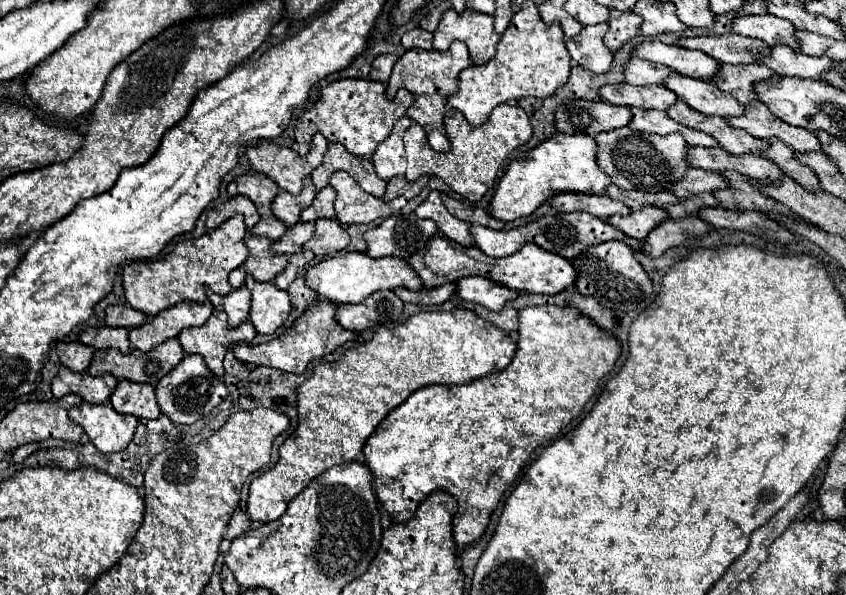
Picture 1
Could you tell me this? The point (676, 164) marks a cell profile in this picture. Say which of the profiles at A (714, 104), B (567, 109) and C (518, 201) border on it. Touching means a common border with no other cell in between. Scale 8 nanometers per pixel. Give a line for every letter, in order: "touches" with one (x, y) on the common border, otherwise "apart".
A: apart
B: touches (611, 129)
C: touches (598, 163)

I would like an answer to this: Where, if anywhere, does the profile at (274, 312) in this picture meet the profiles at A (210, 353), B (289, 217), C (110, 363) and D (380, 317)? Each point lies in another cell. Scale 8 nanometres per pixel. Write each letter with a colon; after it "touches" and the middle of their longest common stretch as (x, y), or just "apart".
A: touches (253, 325)
B: apart
C: apart
D: apart

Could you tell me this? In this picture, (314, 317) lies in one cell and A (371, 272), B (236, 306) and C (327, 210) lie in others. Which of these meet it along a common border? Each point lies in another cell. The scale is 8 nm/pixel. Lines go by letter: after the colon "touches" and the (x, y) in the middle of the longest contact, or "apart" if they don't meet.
A: touches (329, 299)
B: apart
C: apart

